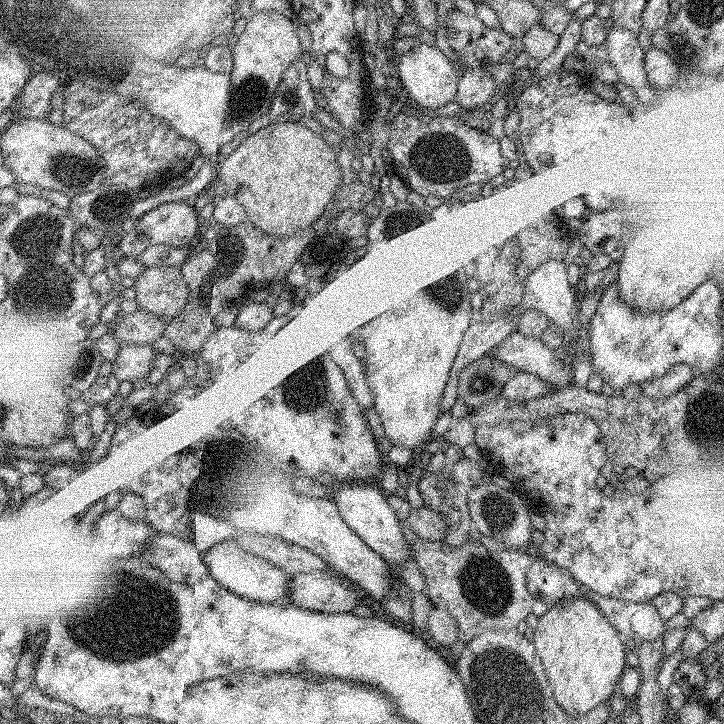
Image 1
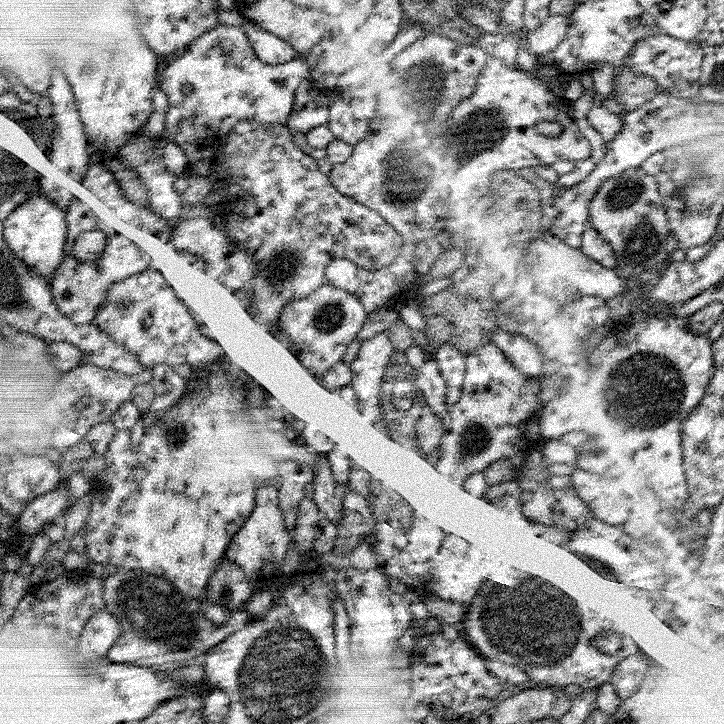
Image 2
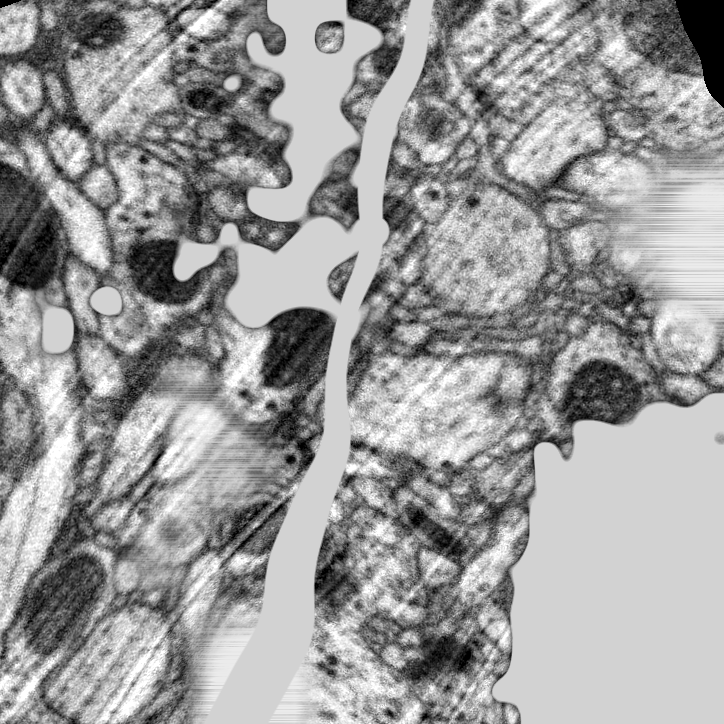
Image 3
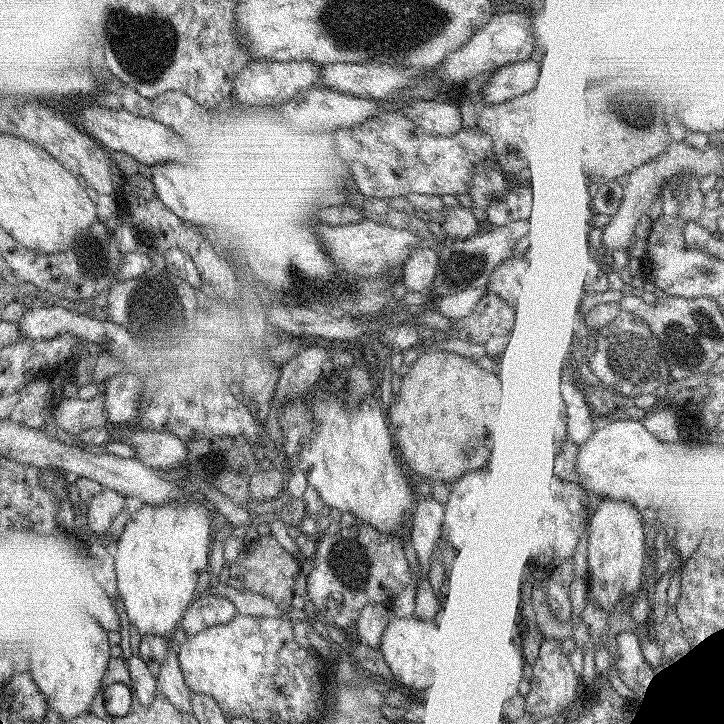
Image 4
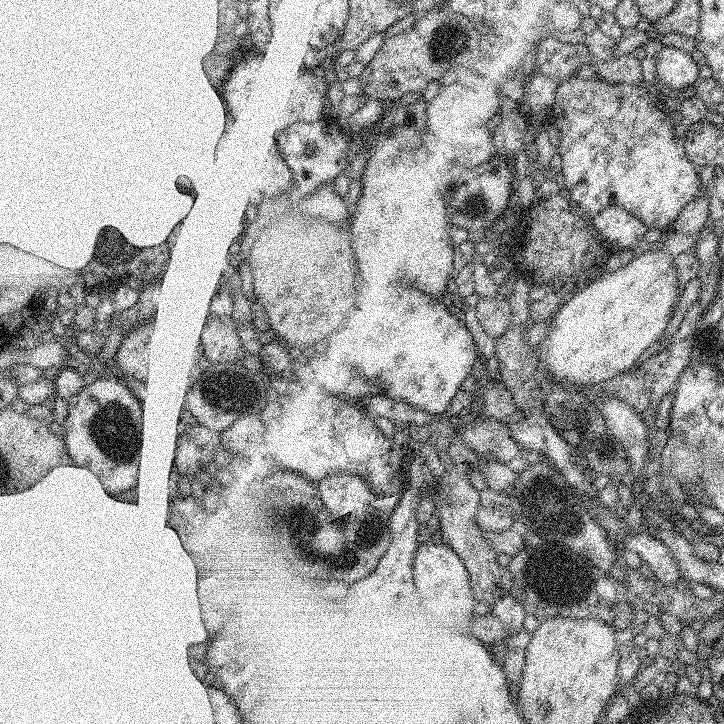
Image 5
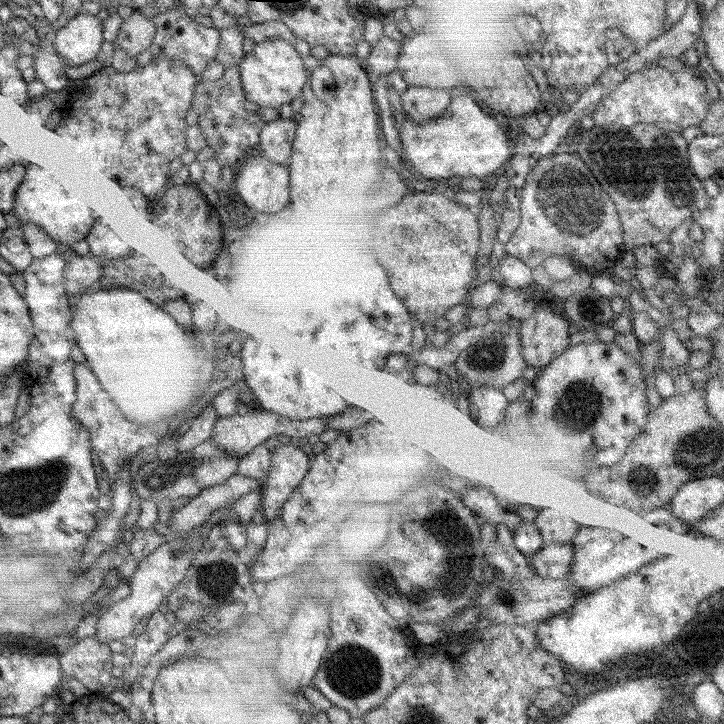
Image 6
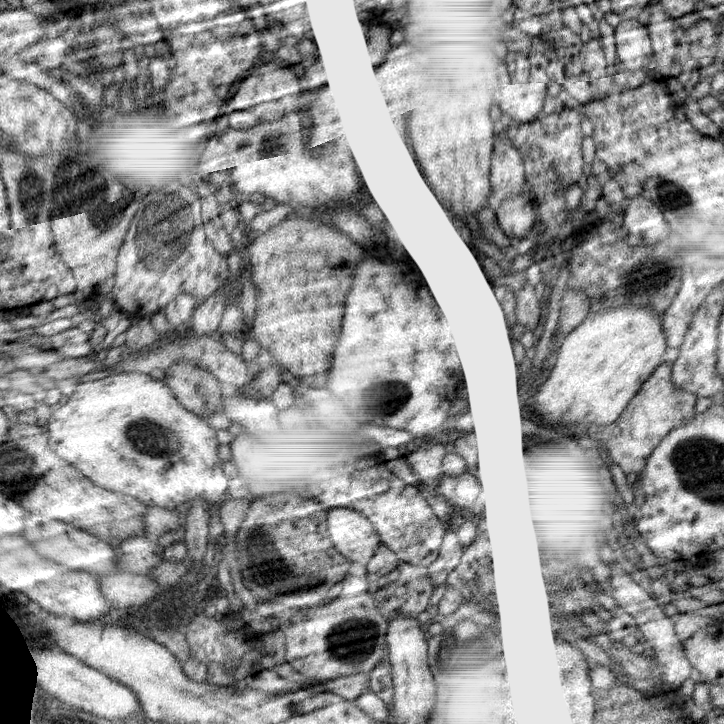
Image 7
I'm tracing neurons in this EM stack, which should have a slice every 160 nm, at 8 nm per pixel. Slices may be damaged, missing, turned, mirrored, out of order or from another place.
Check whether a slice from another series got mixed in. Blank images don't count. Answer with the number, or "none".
2

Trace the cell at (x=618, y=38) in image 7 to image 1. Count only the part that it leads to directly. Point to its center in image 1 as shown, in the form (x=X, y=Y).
(x=662, y=71)

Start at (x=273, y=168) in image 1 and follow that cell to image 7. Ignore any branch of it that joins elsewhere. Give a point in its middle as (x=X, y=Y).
(x=298, y=271)

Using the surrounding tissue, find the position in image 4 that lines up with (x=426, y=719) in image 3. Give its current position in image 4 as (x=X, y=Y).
(x=11, y=469)

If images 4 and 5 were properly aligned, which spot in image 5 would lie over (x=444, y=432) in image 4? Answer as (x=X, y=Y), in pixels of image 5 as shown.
(x=310, y=245)

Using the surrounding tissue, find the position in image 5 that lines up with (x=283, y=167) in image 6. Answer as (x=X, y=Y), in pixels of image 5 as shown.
(x=459, y=188)

